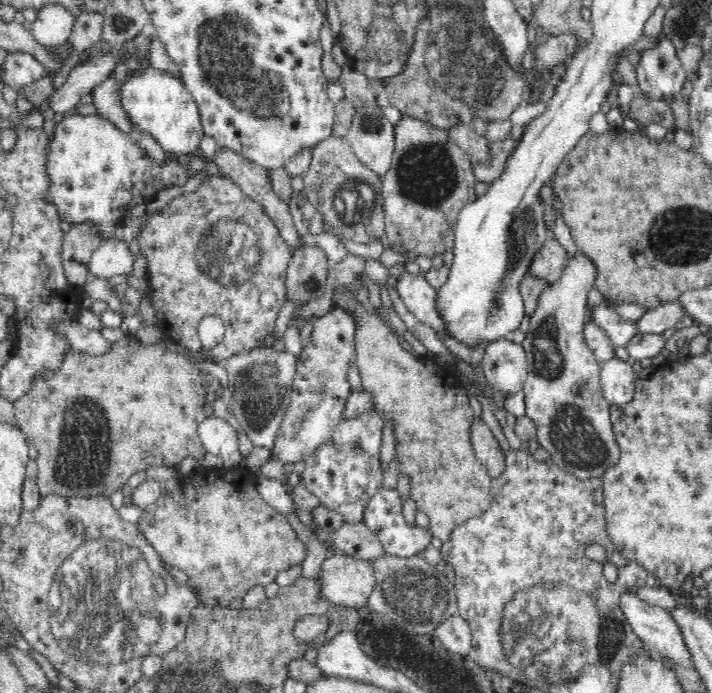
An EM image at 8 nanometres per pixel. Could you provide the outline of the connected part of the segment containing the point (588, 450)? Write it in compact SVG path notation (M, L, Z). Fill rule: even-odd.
M577 251L564 269L562 276L541 290L537 297L536 311L530 317L530 330L522 342L527 356L527 380L522 387L524 393L525 415L536 425L536 437L541 448L546 450L557 467L563 468L578 479L600 477L606 468L616 464L620 458L616 440L613 439L610 423L609 404L603 395L599 382L599 364L585 344L584 329L589 318L585 314L587 293L594 287L596 267L592 266L586 255Z

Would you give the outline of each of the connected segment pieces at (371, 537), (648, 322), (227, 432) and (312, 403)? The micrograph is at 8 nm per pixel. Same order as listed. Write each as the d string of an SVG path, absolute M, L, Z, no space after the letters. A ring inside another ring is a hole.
M345 521L331 535L337 551L344 550L345 554L350 554L356 558L372 561L386 553L380 540L372 531L368 530L362 521L352 523Z
M680 300L661 303L650 309L638 322L634 323L637 331L643 334L660 334L673 328L687 314Z
M212 414L200 422L197 429L204 449L214 456L220 456L224 467L241 464L237 430L226 420Z
M335 308L314 322L312 334L308 338L306 348L297 358L297 372L291 392L291 401L284 413L278 428L274 447L271 449L273 457L283 463L296 463L312 456L318 448L326 445L332 437L337 424L343 419L343 412L348 395L352 392L348 384L348 370L356 361L356 328L353 319L340 308Z

